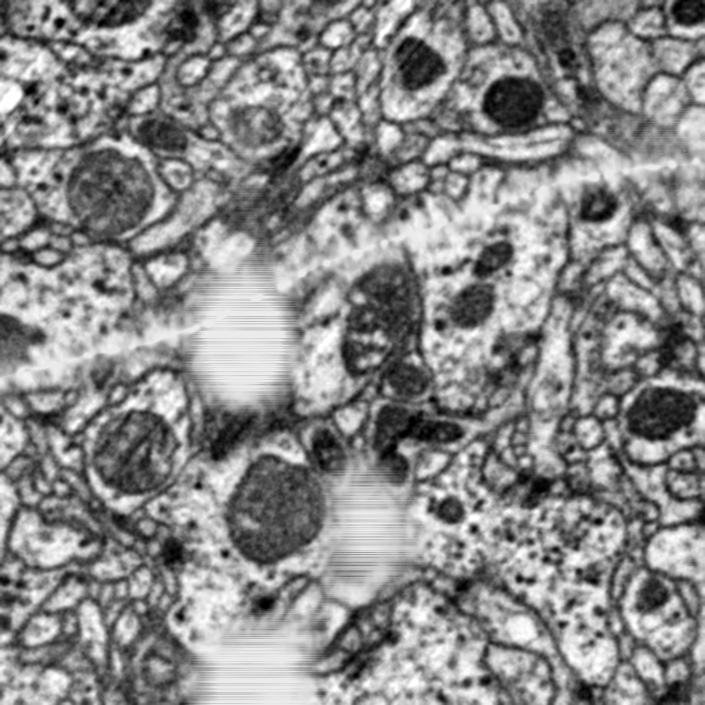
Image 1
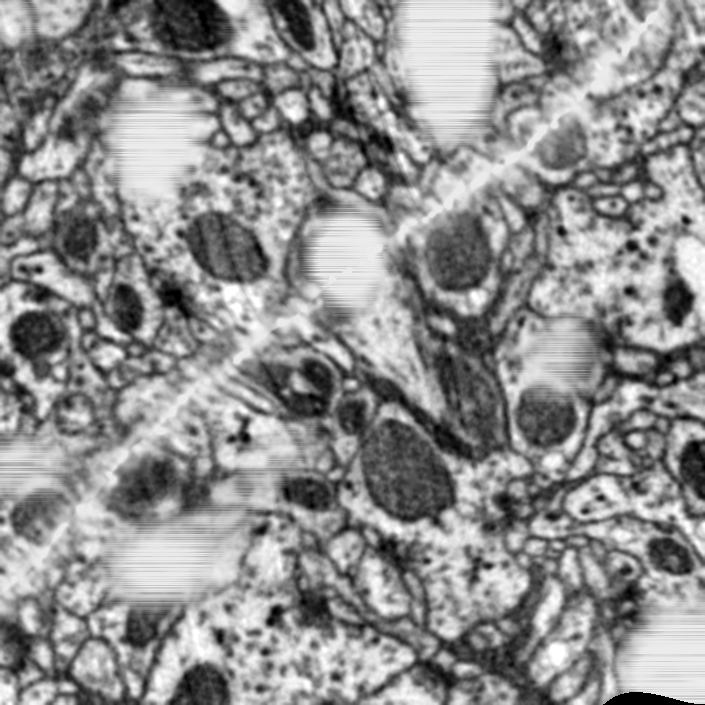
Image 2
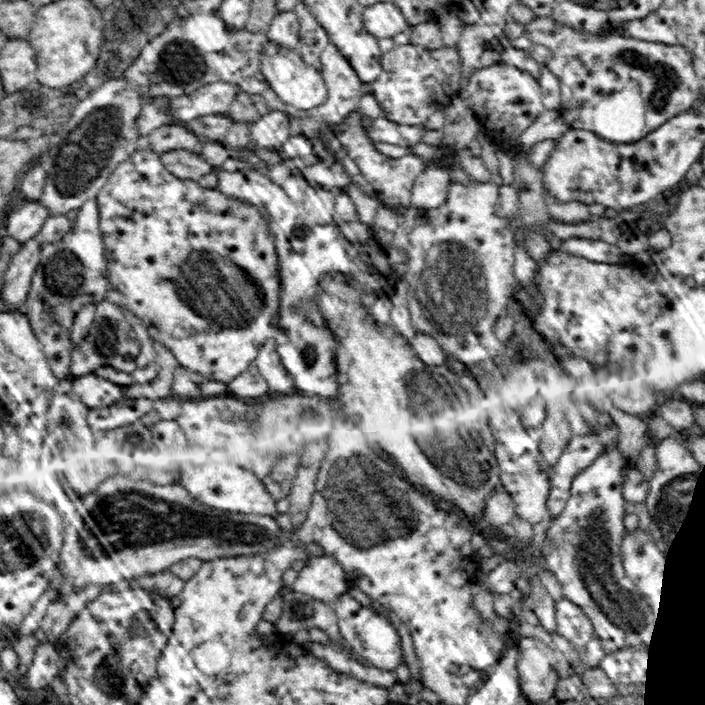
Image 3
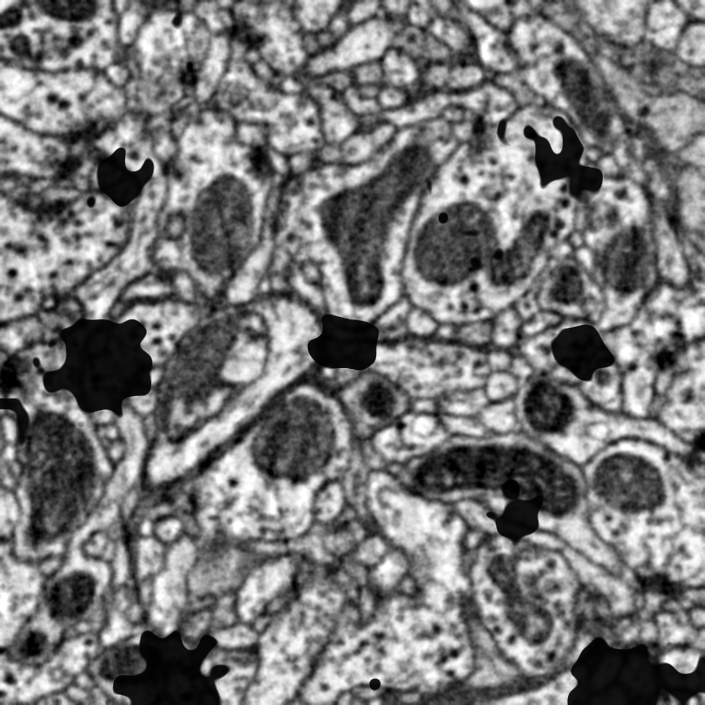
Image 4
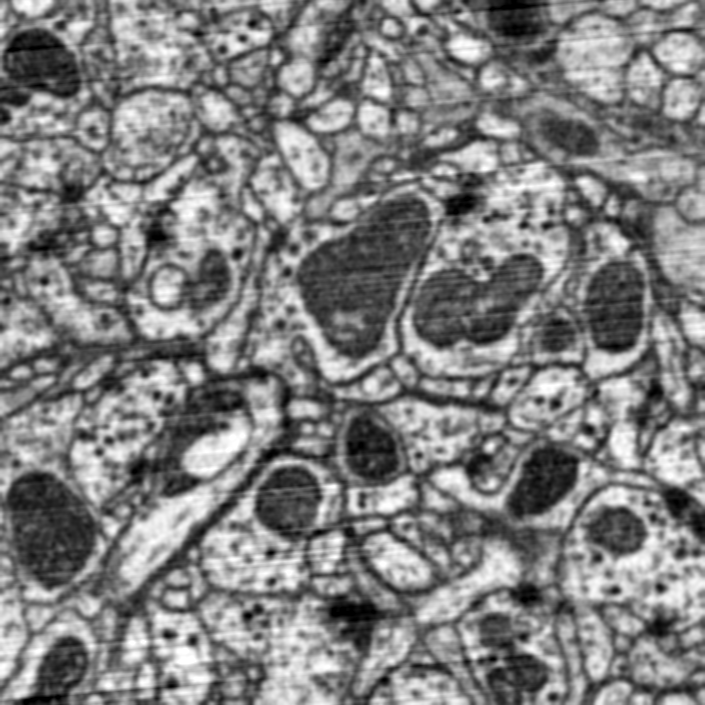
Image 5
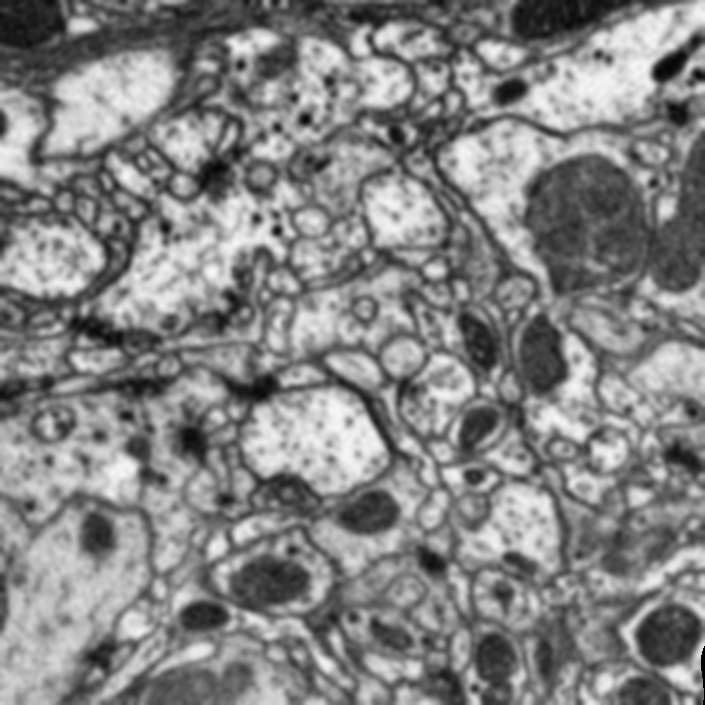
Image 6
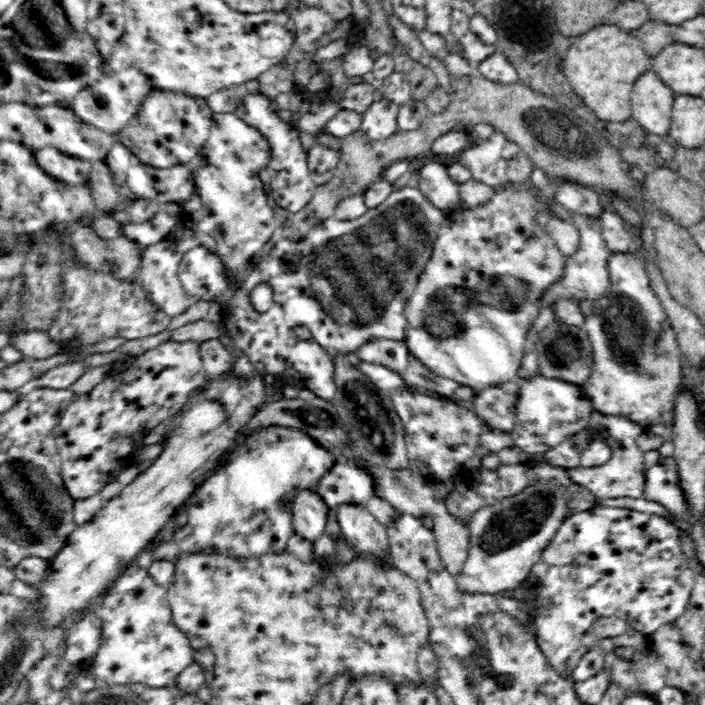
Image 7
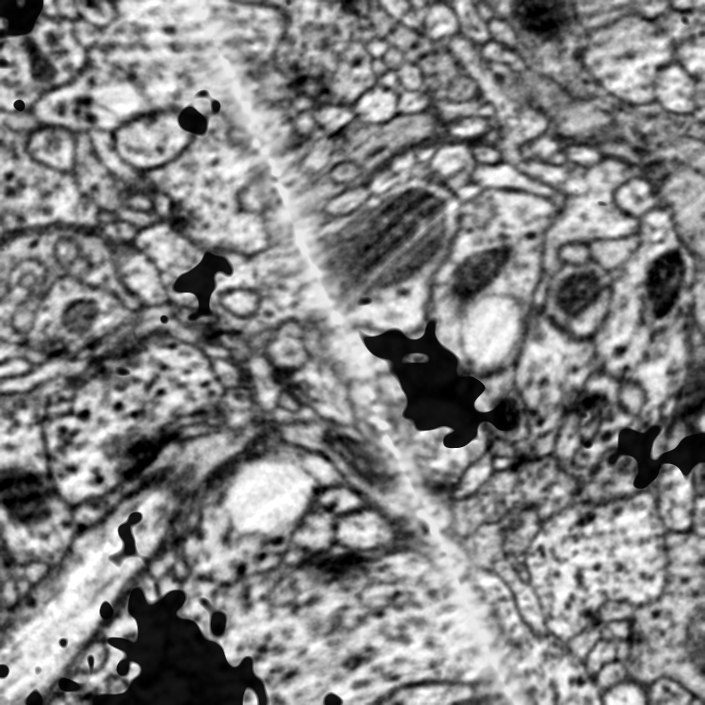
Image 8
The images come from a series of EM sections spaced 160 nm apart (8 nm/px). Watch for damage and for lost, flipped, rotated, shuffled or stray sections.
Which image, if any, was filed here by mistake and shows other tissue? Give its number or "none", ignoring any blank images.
6

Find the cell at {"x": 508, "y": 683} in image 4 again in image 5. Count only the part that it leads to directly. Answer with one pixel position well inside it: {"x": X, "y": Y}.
{"x": 444, "y": 643}

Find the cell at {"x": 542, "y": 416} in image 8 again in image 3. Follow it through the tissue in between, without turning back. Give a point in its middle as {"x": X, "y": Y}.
{"x": 93, "y": 392}

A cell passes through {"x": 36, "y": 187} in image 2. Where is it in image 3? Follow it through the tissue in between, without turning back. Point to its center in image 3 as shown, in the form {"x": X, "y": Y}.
{"x": 19, "y": 272}

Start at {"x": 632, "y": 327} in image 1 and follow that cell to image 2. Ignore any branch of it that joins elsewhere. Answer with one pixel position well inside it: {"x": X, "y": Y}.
{"x": 45, "y": 269}

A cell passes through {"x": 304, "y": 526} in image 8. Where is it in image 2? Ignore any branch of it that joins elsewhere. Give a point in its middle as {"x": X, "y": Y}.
{"x": 346, "y": 547}

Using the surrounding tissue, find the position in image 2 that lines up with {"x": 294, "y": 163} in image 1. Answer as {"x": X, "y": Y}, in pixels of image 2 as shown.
{"x": 398, "y": 116}

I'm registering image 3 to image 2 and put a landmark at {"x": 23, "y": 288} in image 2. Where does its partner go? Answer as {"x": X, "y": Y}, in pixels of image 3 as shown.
{"x": 7, "y": 328}

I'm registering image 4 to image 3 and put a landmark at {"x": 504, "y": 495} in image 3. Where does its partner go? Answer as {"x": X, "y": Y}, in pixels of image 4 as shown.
{"x": 152, "y": 437}

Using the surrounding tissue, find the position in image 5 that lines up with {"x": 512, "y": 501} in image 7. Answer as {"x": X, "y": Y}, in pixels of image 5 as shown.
{"x": 517, "y": 482}

